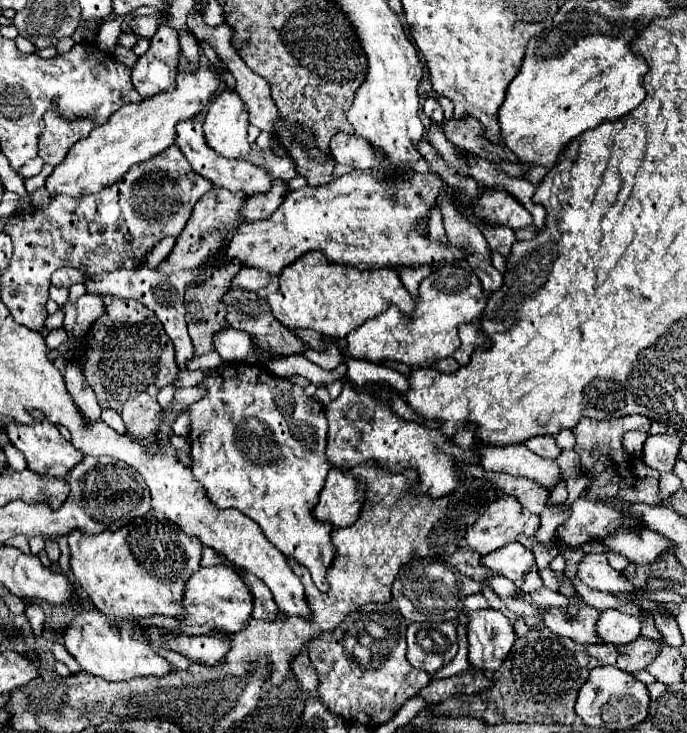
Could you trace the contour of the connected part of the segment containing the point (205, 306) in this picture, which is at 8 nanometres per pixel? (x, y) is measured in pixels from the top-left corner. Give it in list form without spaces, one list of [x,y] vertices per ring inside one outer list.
[[[216,261],[214,275],[212,275],[204,285],[200,285],[200,287],[190,287],[188,293],[186,293],[186,323],[188,323],[188,333],[190,333],[190,339],[192,339],[194,355],[196,355],[196,357],[214,351],[212,335],[226,327],[222,295],[230,289],[232,277],[238,273],[238,269],[242,269],[242,265],[240,265],[238,261],[236,261],[236,263],[222,263],[222,261]]]

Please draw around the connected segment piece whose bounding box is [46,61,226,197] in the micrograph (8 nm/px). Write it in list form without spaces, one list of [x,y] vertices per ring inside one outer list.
[[[220,61],[218,67],[200,65],[194,71],[180,71],[174,91],[146,97],[136,105],[120,107],[104,125],[94,127],[88,137],[80,139],[68,151],[64,163],[60,163],[46,179],[46,191],[50,195],[64,193],[72,197],[98,193],[100,189],[114,185],[132,165],[166,151],[176,141],[174,127],[180,121],[196,117],[210,103],[222,83],[222,71],[226,71],[224,61]]]

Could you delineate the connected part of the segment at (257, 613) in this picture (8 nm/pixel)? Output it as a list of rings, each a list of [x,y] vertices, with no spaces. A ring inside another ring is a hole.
[[[240,571],[240,573],[242,573],[246,585],[250,587],[252,595],[254,595],[254,613],[252,613],[252,617],[254,619],[264,619],[264,621],[274,621],[278,607],[272,599],[270,589],[266,589],[262,583],[258,583],[258,579],[252,573],[244,573],[244,571]]]

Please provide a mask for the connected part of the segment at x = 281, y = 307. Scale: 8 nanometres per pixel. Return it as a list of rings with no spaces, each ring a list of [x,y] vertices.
[[[310,251],[304,257],[300,257],[298,261],[294,261],[292,265],[288,265],[282,273],[280,273],[280,291],[268,295],[268,303],[272,307],[274,317],[290,329],[300,329],[300,327],[310,327],[322,335],[330,335],[334,339],[344,339],[346,333],[350,333],[352,329],[360,327],[366,319],[380,315],[391,305],[396,305],[406,317],[412,317],[412,309],[416,305],[414,297],[406,291],[406,287],[402,285],[398,271],[392,267],[382,267],[382,269],[356,269],[352,265],[338,265],[338,263],[330,263],[326,261],[326,257],[320,251]]]

